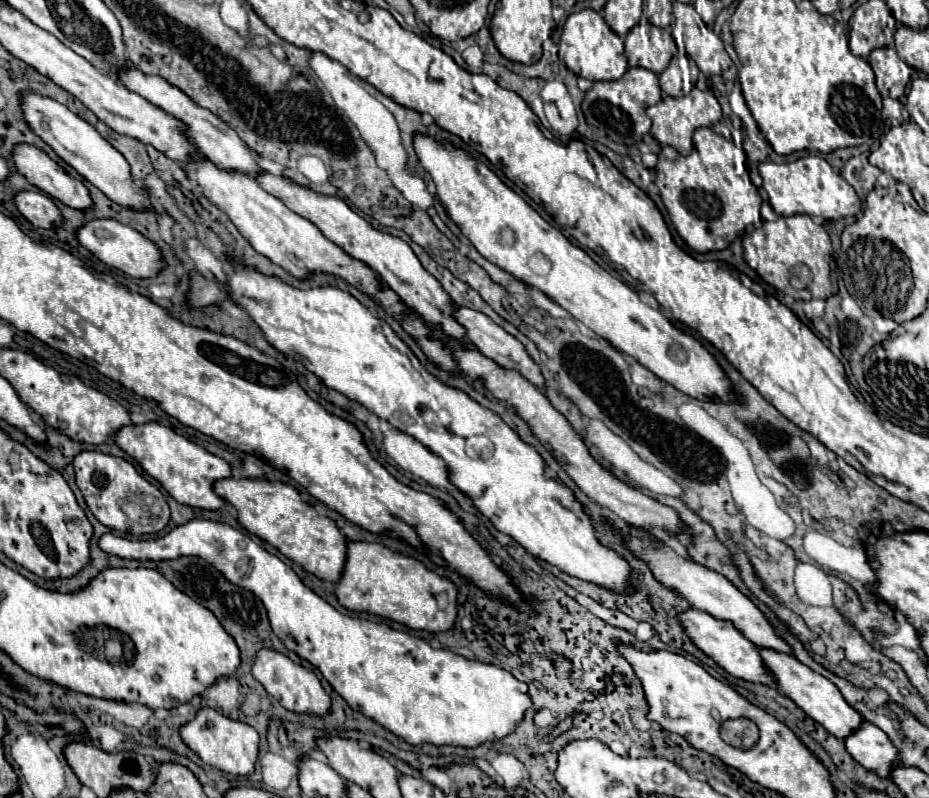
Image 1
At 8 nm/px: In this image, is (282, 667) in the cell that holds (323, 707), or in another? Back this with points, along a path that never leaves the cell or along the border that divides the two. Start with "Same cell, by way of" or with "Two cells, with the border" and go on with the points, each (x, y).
Same cell, by way of (315, 695), (301, 675)

